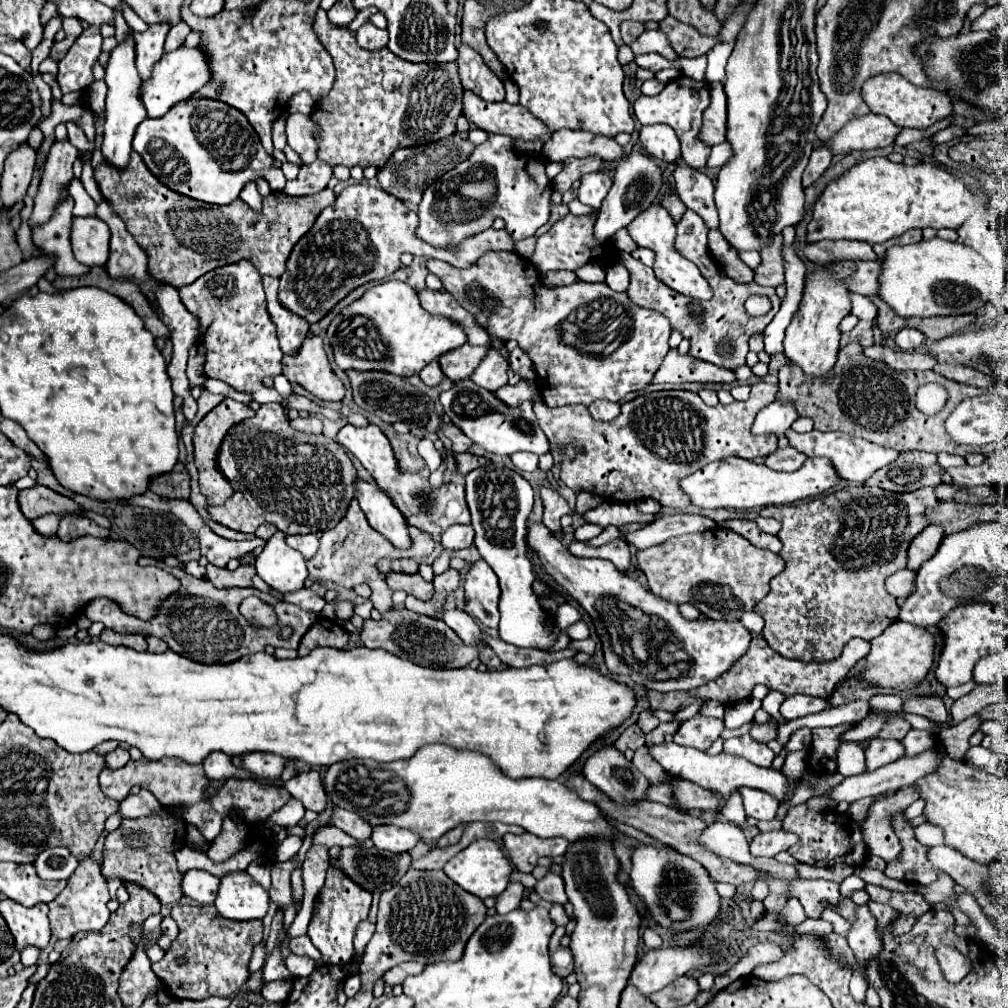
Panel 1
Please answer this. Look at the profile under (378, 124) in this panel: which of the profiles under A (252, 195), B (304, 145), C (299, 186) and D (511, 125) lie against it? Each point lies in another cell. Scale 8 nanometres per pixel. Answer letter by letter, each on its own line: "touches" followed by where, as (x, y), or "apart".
A: apart
B: touches (317, 134)
C: touches (324, 161)
D: touches (461, 101)

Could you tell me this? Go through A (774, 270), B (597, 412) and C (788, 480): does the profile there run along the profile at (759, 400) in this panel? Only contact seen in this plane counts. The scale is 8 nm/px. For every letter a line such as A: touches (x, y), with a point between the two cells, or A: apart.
A: apart
B: touches (603, 420)
C: touches (704, 466)

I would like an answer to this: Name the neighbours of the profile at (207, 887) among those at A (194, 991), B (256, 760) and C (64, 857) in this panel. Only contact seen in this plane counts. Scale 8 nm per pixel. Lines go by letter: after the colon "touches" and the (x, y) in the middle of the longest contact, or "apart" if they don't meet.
A: touches (201, 904)
B: apart
C: apart

